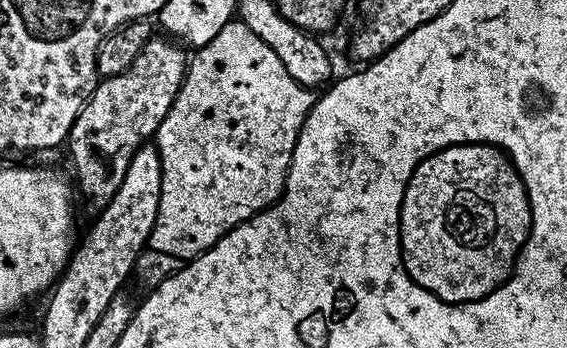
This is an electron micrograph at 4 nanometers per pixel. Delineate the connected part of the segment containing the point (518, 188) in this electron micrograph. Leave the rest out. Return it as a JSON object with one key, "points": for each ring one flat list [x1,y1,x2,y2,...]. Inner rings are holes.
{"points":[[453,144,435,155,428,156,415,168,408,180,407,190,404,191,403,202,400,208,400,236,401,236,401,260,408,276,419,286,423,286,429,293,435,294,441,301,448,304,465,304,467,301,475,301,491,293,498,285,505,283,513,271,518,253,533,225,533,208,530,206,525,183,517,173,508,153,498,145,493,144]]}

